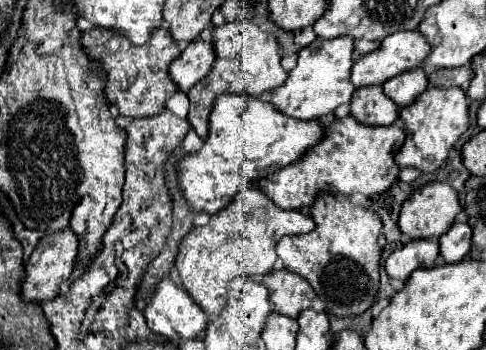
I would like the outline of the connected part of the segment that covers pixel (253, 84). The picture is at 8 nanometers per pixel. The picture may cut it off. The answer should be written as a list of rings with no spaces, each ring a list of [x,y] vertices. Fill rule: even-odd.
[[[234,21],[224,23],[214,29],[212,43],[216,49],[216,61],[212,71],[198,81],[190,91],[190,111],[188,111],[188,123],[198,133],[200,139],[208,137],[208,115],[212,111],[212,105],[218,95],[222,93],[240,93],[240,95],[252,95],[260,97],[266,91],[272,91],[280,85],[284,85],[288,73],[280,65],[280,53],[278,53],[278,41],[274,35],[260,31],[252,21]]]

